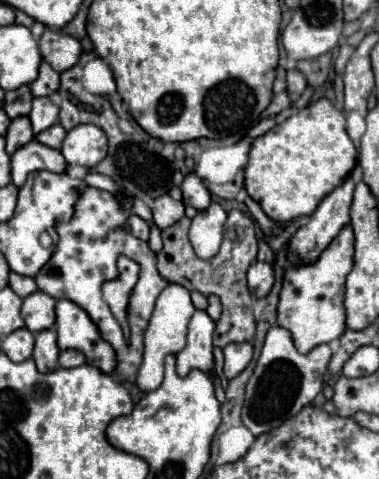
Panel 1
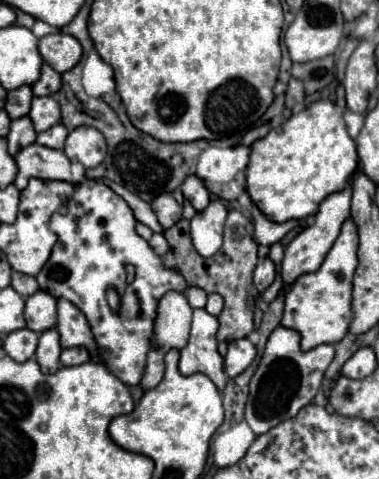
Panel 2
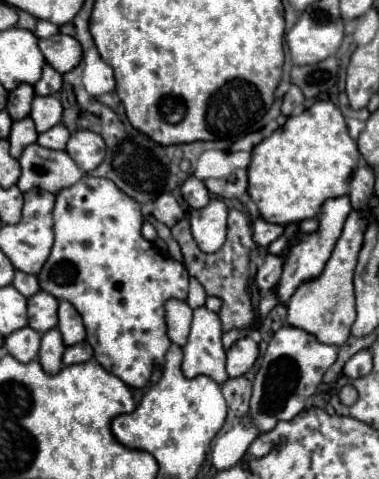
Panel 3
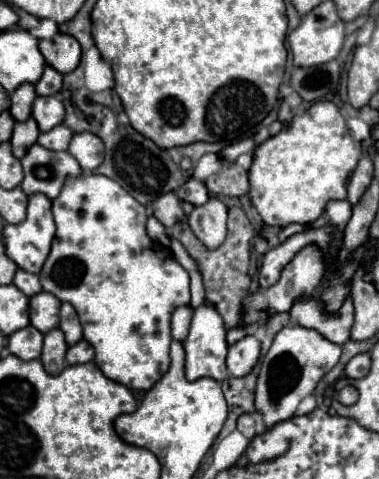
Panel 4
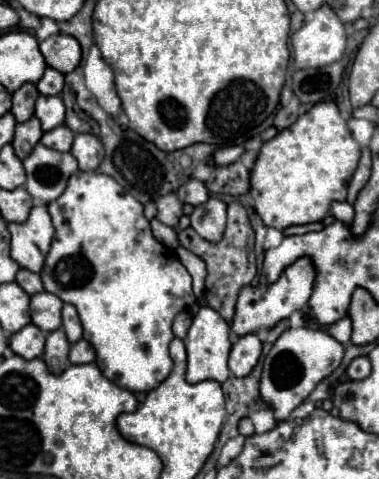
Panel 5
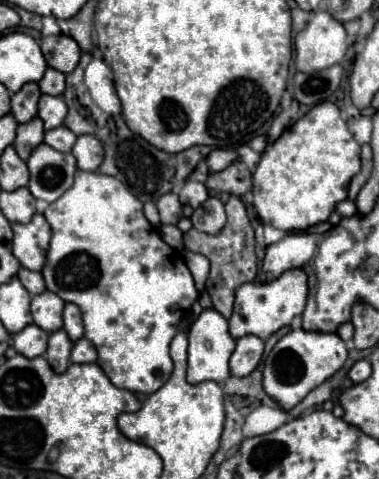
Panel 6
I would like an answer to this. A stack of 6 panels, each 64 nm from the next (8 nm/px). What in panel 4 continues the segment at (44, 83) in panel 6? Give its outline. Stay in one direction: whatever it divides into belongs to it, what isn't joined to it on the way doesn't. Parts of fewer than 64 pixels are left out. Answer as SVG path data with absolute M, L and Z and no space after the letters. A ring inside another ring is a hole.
M46 66L40 82L36 84L36 92L40 96L54 96L60 92L60 88L62 88L62 74L56 72L52 66Z

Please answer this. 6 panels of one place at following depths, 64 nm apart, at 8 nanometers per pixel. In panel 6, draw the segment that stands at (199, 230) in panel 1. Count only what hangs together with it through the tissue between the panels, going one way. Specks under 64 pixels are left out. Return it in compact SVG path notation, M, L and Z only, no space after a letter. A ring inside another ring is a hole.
M208 198L200 208L194 210L190 220L196 230L206 232L206 234L218 234L222 226L226 224L224 204L218 198Z

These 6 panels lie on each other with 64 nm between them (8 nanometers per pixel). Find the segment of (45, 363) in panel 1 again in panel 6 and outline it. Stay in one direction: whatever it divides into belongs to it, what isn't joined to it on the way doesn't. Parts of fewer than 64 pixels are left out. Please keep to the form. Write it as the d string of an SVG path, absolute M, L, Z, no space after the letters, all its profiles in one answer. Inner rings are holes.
M56 330L50 334L46 360L50 362L54 372L62 374L70 366L70 350L72 350L72 342L68 340L68 334L64 330Z

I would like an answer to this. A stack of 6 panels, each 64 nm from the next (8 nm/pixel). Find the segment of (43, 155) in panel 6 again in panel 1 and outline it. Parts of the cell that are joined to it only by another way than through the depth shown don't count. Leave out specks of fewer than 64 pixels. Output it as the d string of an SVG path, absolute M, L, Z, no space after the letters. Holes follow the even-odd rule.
M32 140L24 148L18 148L12 154L12 184L16 188L22 188L26 182L26 176L30 172L48 170L48 172L64 174L66 166L68 164L60 150L48 148L48 146L40 144L38 140Z

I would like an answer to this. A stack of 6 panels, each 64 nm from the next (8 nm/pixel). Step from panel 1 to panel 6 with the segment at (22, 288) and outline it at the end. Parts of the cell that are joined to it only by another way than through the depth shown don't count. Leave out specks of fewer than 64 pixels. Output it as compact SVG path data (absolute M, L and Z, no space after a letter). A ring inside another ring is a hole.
M20 268L20 272L16 274L18 280L22 282L22 286L34 296L34 294L42 294L46 290L44 286L44 278L40 272L32 272L32 270L26 270L26 268Z

